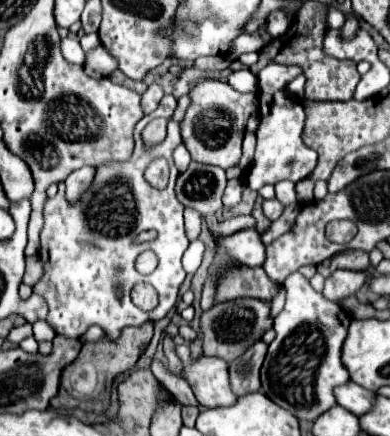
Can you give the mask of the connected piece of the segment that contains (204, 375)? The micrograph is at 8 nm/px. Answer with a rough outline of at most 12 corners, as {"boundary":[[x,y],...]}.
{"boundary":[[200,357],[184,367],[204,407],[230,407],[228,363]]}

